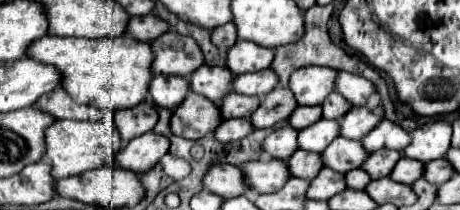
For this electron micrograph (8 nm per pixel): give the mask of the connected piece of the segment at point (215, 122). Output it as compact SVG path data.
M188 92L186 100L174 110L170 126L176 136L198 140L206 134L214 134L214 128L218 128L224 122L220 106L212 104L204 96L198 96L196 92Z

